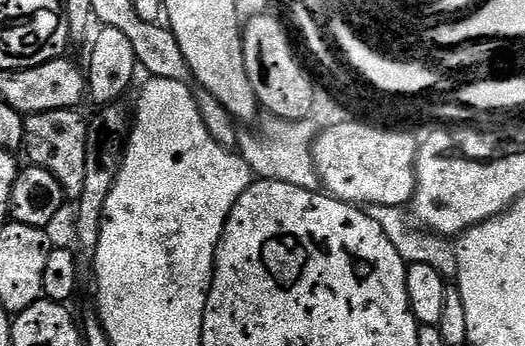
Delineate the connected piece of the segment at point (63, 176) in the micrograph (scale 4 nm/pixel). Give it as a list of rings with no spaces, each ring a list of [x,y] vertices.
[[[62,108],[52,112],[32,112],[23,121],[25,153],[27,152],[28,158],[31,159],[28,161],[36,168],[49,170],[49,174],[53,174],[53,178],[57,178],[64,197],[71,202],[78,202],[85,190],[85,162],[87,161],[87,133],[89,131],[89,124],[86,119],[83,121],[81,113],[82,111],[70,108]]]

